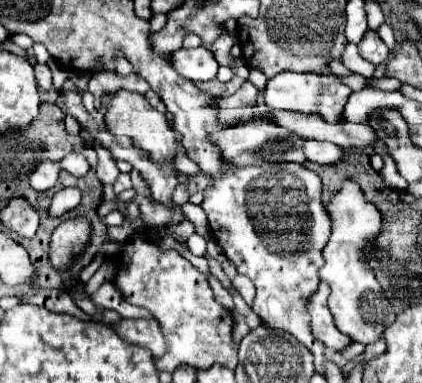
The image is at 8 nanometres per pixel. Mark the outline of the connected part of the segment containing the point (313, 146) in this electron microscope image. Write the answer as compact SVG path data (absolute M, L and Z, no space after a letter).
M306 140L304 142L304 154L310 162L318 164L336 164L344 156L344 148L338 148L338 144L332 142L318 142L318 140Z

